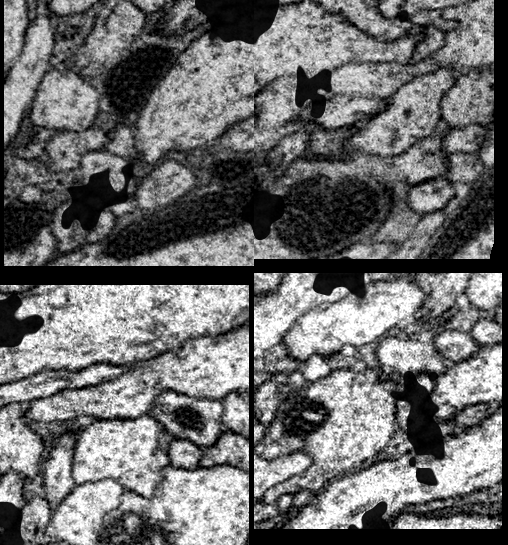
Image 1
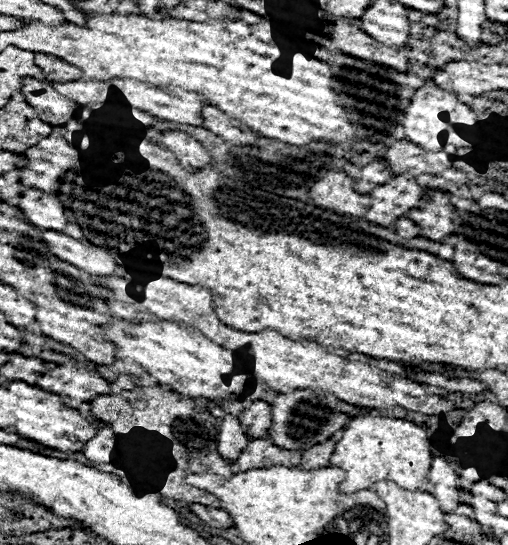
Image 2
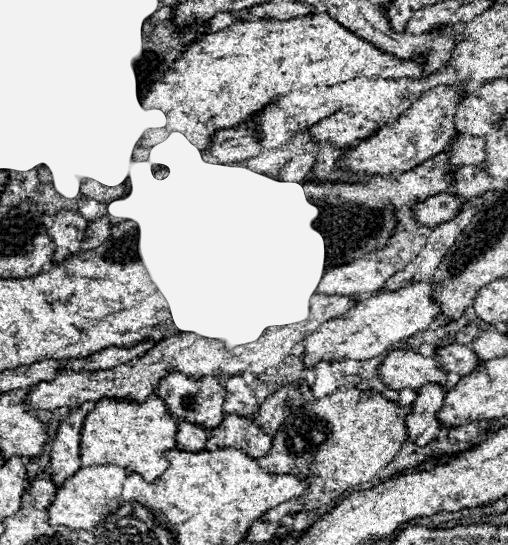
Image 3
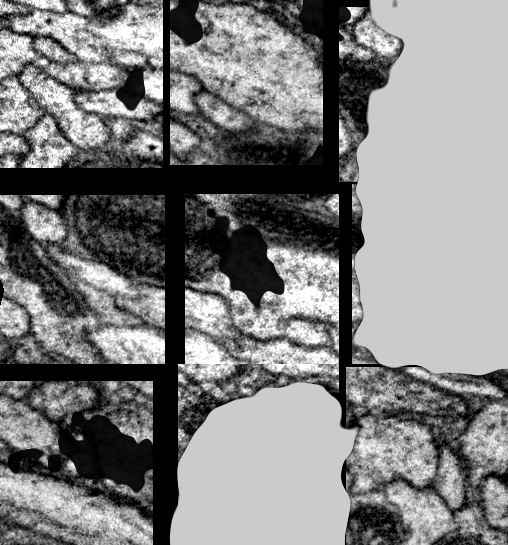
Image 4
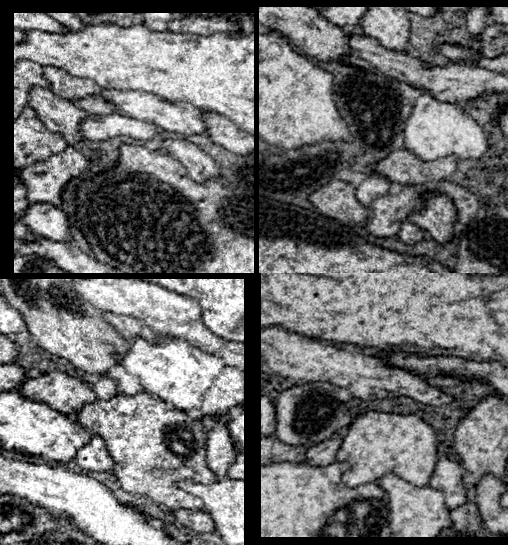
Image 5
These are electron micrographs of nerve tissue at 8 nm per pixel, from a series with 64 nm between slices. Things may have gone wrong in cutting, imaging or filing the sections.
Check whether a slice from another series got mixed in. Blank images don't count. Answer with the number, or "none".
none

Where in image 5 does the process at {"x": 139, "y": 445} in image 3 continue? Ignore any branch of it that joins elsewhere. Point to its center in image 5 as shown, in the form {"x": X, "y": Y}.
{"x": 377, "y": 443}

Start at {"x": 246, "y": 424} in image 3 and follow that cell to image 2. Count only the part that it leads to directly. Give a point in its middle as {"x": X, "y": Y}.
{"x": 262, "y": 453}

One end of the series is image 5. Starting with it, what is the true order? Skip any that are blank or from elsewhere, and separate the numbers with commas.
5, 2, 4, 1, 3

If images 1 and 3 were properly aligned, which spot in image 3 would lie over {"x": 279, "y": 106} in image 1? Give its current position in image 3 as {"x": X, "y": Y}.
{"x": 294, "y": 120}

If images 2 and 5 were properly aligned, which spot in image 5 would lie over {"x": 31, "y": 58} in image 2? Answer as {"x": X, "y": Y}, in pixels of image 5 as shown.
{"x": 44, "y": 71}

